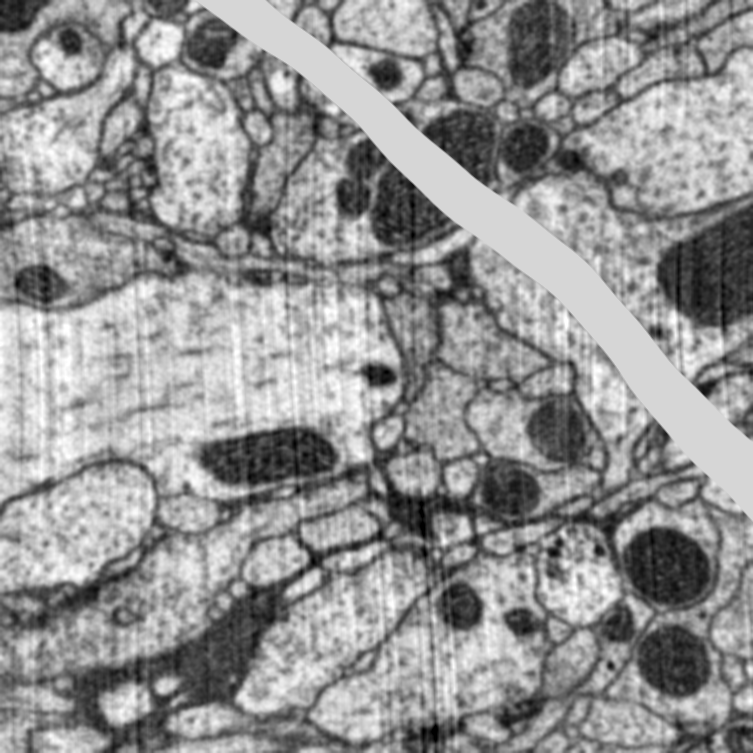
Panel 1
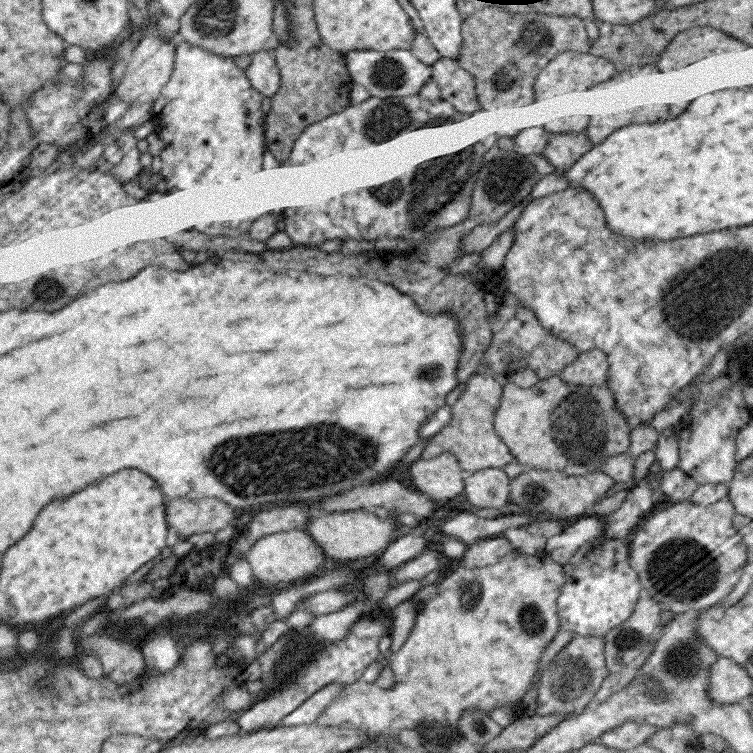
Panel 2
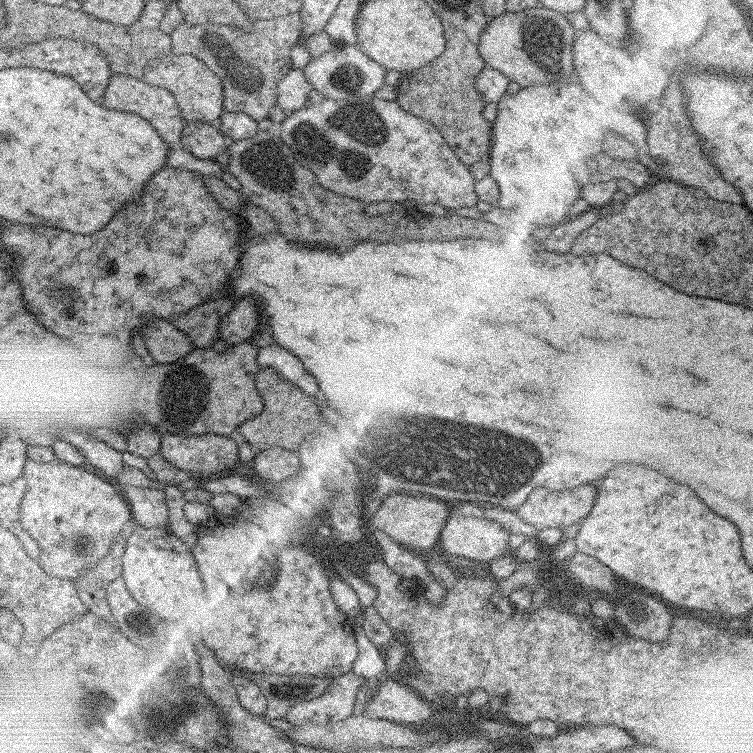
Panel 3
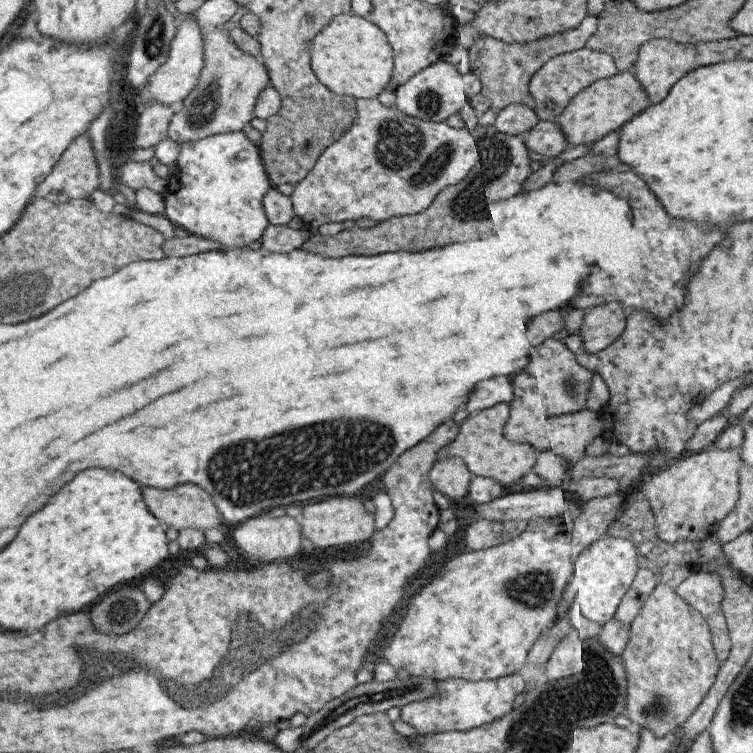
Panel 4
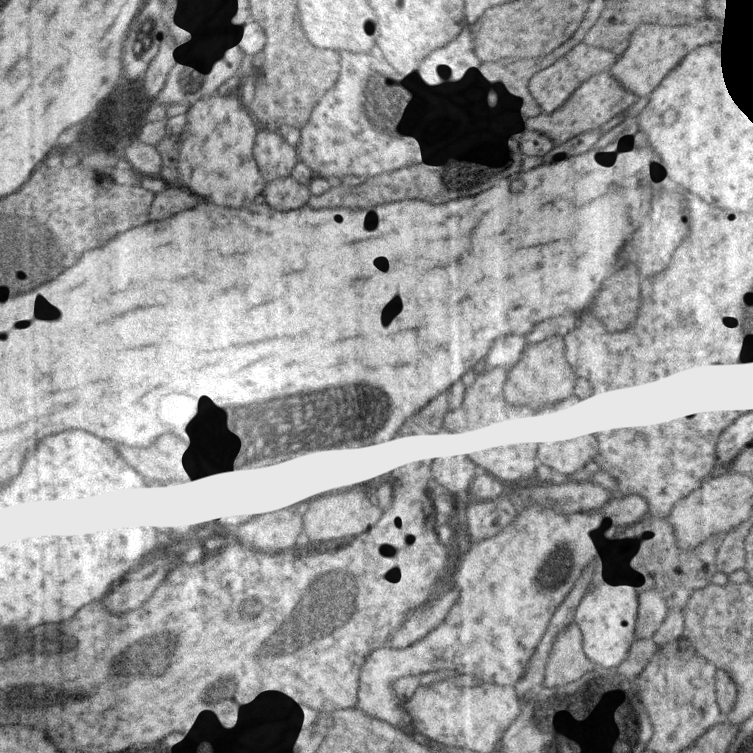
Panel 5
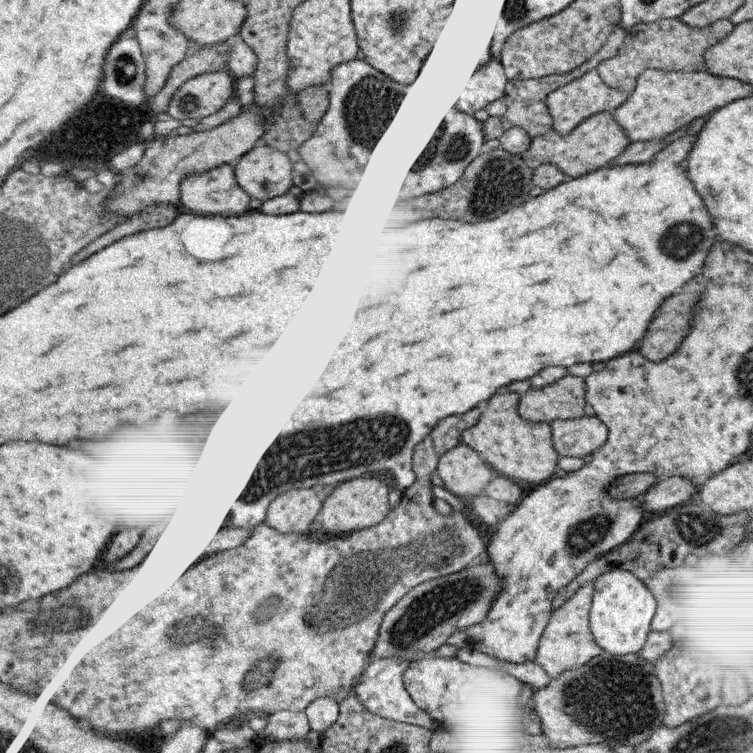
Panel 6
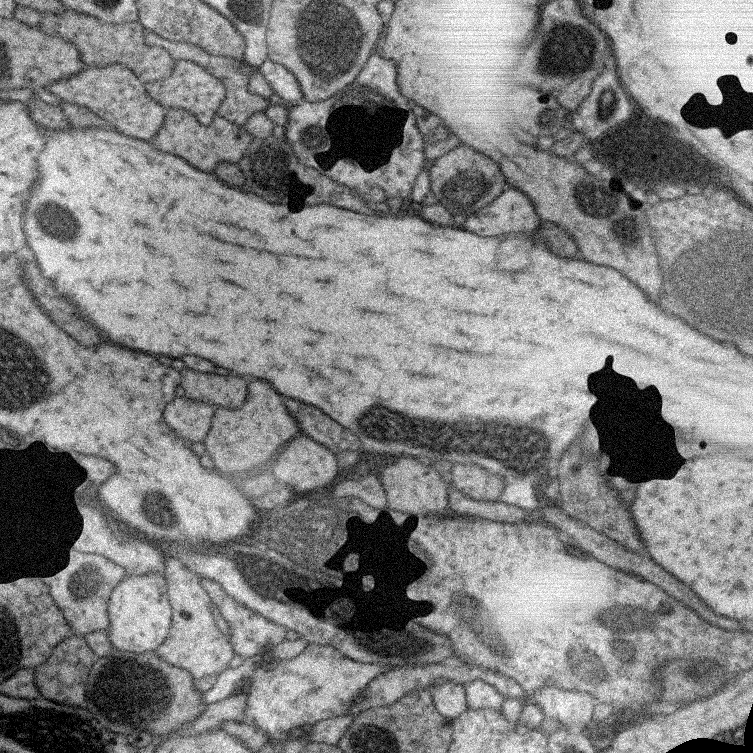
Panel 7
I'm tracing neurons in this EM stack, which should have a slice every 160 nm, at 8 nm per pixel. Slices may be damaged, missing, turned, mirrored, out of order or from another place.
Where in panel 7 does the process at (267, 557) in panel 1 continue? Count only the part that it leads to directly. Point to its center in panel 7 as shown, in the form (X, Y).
(468, 480)

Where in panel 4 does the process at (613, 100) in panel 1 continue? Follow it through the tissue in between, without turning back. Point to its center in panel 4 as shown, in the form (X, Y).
(547, 139)

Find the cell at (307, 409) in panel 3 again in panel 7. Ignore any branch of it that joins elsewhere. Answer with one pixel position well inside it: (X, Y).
(239, 440)

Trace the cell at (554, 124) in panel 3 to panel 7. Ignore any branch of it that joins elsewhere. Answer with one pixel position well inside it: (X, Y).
(510, 212)

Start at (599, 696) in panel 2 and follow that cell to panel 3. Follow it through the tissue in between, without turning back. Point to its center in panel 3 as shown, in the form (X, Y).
(92, 585)

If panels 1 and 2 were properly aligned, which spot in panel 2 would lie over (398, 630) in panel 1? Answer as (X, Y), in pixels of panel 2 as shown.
(412, 641)

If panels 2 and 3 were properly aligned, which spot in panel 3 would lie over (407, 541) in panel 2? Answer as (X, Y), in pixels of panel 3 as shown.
(342, 531)

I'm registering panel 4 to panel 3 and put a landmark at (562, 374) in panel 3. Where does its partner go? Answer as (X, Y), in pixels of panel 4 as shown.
(185, 382)

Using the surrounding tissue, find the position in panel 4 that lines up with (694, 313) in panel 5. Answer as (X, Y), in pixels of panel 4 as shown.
(696, 326)

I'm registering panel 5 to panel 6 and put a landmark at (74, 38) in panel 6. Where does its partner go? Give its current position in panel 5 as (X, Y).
(94, 36)

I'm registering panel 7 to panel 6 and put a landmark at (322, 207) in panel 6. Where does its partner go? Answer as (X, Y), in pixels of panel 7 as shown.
(412, 218)

